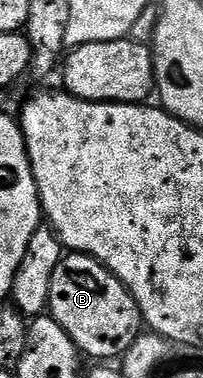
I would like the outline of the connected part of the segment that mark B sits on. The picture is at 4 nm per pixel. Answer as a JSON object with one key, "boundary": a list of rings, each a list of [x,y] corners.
{"boundary":[[[66,254],[55,265],[55,274],[51,276],[51,293],[49,294],[48,314],[59,324],[63,331],[71,337],[82,356],[89,355],[93,361],[113,361],[124,356],[127,349],[143,331],[143,316],[137,308],[137,303],[131,297],[131,293],[121,284],[116,277],[107,270],[102,263],[97,262],[90,255]]]}

